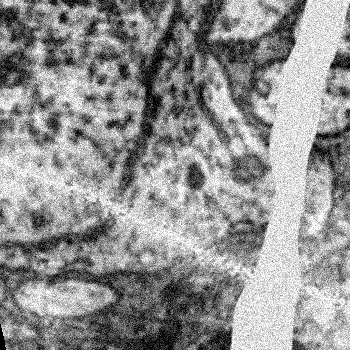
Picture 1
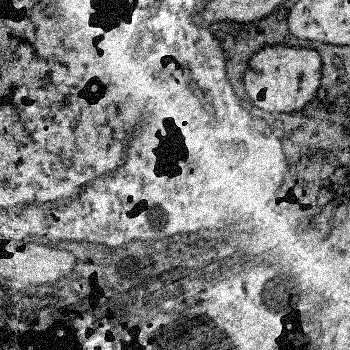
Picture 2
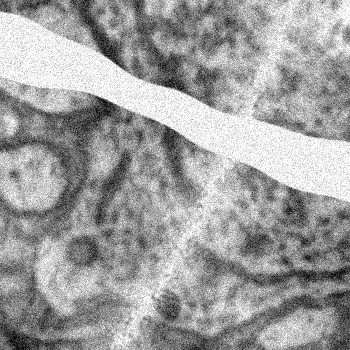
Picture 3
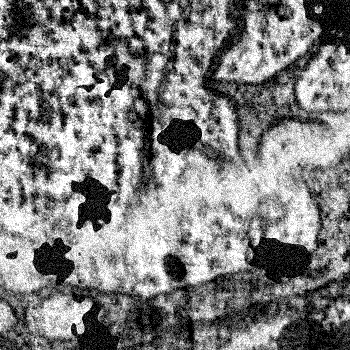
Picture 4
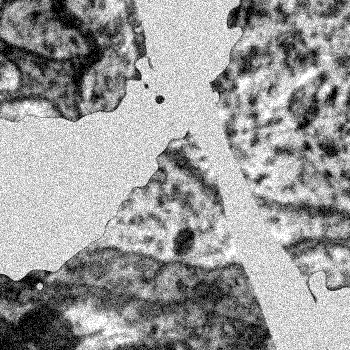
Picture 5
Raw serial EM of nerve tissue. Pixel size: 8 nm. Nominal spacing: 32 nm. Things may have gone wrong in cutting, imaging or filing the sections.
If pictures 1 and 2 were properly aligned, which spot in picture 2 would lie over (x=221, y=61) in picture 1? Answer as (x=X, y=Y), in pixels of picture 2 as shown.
(x=214, y=40)

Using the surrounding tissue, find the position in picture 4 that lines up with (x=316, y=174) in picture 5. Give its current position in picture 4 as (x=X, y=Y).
(x=44, y=228)

